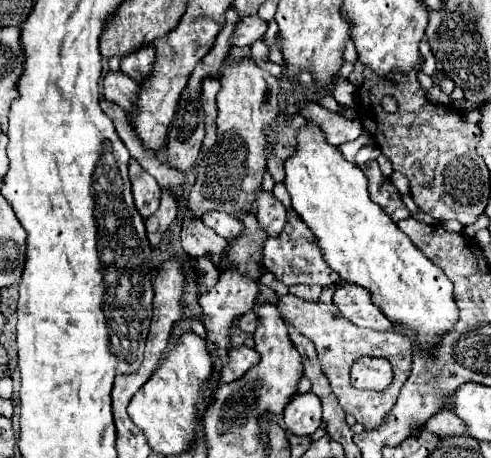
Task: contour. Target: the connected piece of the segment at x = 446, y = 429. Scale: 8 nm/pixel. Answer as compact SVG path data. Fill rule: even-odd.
M440 410L438 414L434 414L424 428L428 432L434 432L436 436L458 436L458 434L466 434L464 422L452 412L452 410Z

